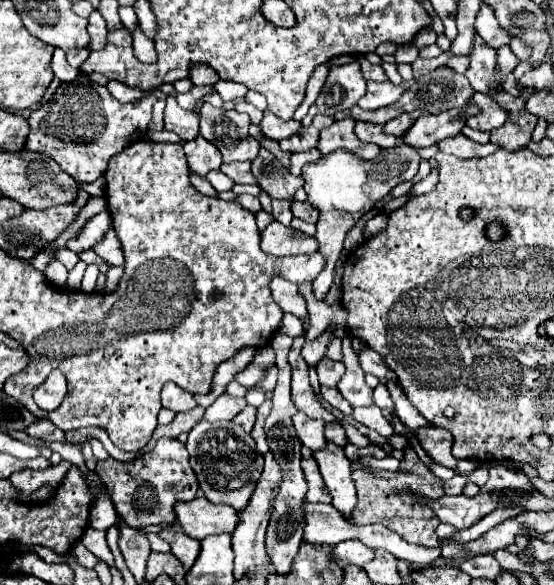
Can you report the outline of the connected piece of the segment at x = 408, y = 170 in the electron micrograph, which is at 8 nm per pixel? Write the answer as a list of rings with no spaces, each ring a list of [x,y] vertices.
[[[398,142],[392,148],[380,150],[380,154],[374,160],[362,160],[352,152],[336,150],[303,167],[302,177],[305,179],[304,190],[308,195],[307,200],[314,208],[320,210],[314,238],[318,240],[318,252],[324,254],[326,260],[324,270],[314,280],[314,294],[318,300],[324,300],[328,294],[334,266],[344,248],[344,238],[348,230],[366,212],[370,212],[374,204],[382,200],[392,188],[396,188],[400,182],[414,180],[414,176],[418,174],[418,164],[420,164],[418,150],[404,142]]]

